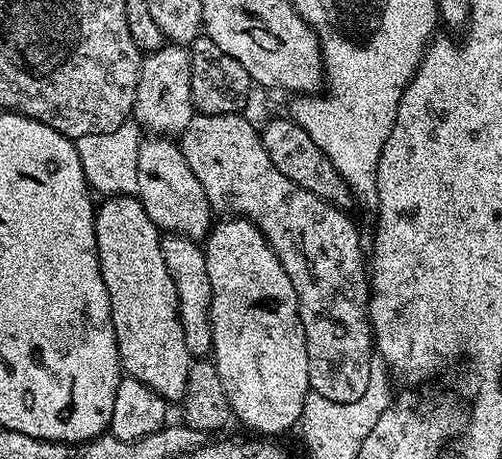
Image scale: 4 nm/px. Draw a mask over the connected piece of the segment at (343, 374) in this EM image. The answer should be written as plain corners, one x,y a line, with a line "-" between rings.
241,113
235,115
202,115
194,114
193,119
187,125
187,129
182,131
179,136
179,146
187,165
191,165
191,173
199,177
199,185
203,185
203,193
207,193
207,201
214,212
220,213
225,217
236,217
239,219
250,219
250,221
260,229
263,237
269,242
269,248
279,257
279,265
291,277
291,285
295,285
297,294
297,308
301,314
301,324
303,333
307,341
307,365
309,366
309,386
312,390
318,391
328,400
337,402
353,402
362,397
367,391
367,387
372,380
371,363
375,358
375,344
373,341
373,328
369,325
369,277
367,274
367,255
361,252
361,235
357,232
357,227
348,219
346,212
340,207
334,207
325,199
320,199
307,189
295,185
275,165
271,165
271,157
267,157
267,149
263,149
261,137
256,126
250,124

